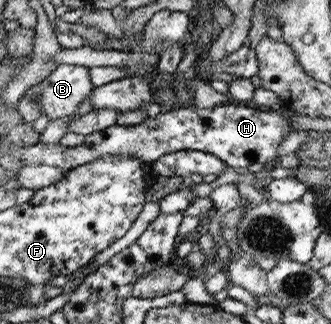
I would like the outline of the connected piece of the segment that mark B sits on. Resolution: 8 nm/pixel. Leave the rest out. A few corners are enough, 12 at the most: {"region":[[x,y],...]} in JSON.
{"region":[[57,64],[24,96],[48,122],[92,90],[88,68]]}

